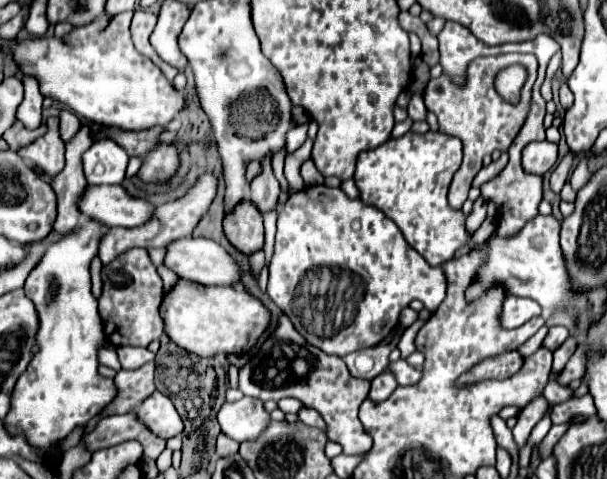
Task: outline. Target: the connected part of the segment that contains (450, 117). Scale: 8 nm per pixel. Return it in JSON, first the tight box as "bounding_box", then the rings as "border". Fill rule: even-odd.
{"bounding_box":[424,53,536,209],"border":[[[512,53],[512,55],[498,55],[498,57],[478,57],[470,63],[470,67],[466,69],[466,81],[464,85],[456,85],[446,73],[442,73],[438,79],[430,79],[424,91],[424,103],[428,107],[428,111],[434,111],[438,117],[438,125],[440,131],[452,137],[458,137],[464,145],[464,159],[460,169],[456,171],[452,183],[450,183],[450,191],[448,191],[448,203],[454,209],[460,209],[462,203],[468,197],[468,189],[472,183],[472,177],[478,173],[478,169],[482,167],[482,157],[490,155],[494,151],[508,151],[508,147],[512,145],[516,133],[520,131],[520,127],[524,125],[526,113],[528,113],[528,103],[530,103],[530,93],[532,93],[532,85],[536,81],[536,59],[534,55],[520,55],[520,53]],[[510,65],[522,65],[528,71],[526,83],[522,87],[522,99],[520,105],[510,105],[508,101],[504,101],[496,87],[496,75],[510,67]]]}

